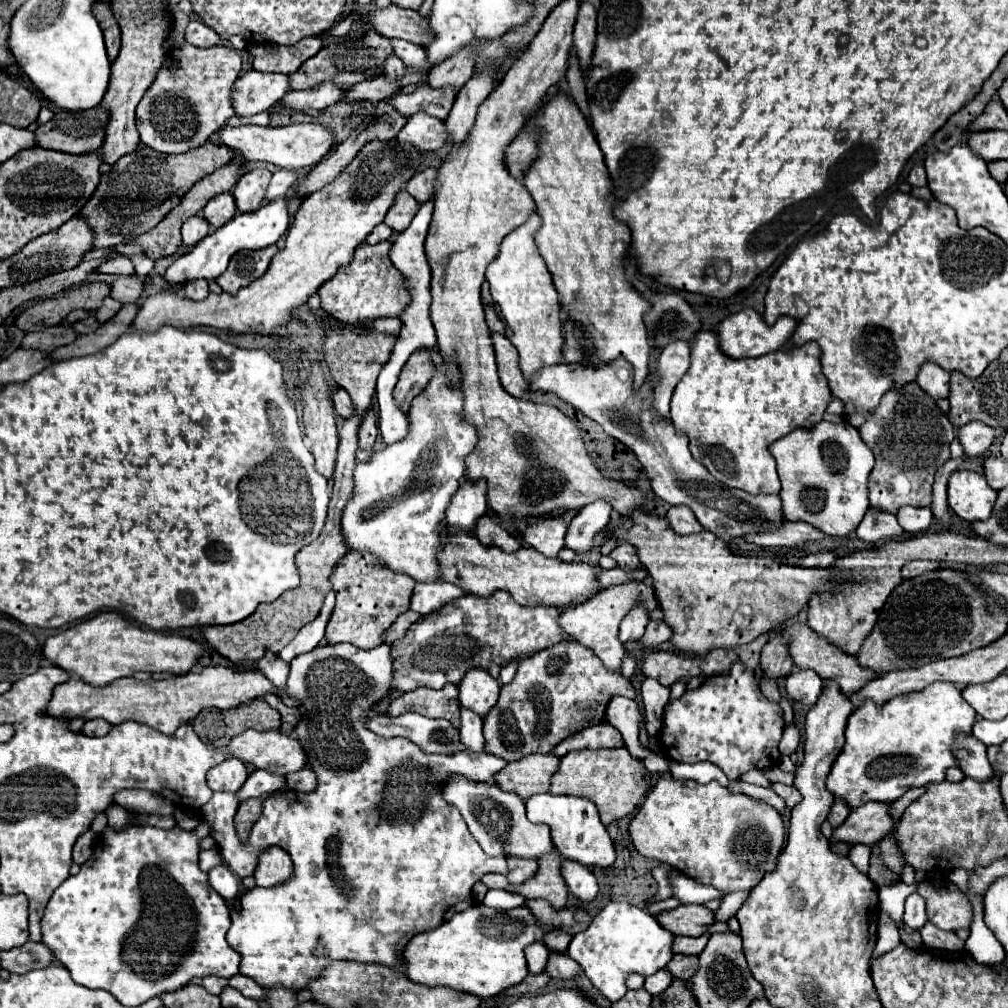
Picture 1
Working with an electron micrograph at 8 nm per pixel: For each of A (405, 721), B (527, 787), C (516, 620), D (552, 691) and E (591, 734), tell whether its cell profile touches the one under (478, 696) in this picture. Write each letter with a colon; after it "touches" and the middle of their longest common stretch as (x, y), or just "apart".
A: apart
B: apart
C: touches (469, 669)
D: touches (496, 701)
E: apart

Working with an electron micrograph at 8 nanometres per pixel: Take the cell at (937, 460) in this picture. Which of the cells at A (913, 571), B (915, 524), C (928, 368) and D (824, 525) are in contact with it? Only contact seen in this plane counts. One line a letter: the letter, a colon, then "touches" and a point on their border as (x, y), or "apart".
A: apart
B: touches (911, 505)
C: touches (925, 391)
D: touches (873, 465)

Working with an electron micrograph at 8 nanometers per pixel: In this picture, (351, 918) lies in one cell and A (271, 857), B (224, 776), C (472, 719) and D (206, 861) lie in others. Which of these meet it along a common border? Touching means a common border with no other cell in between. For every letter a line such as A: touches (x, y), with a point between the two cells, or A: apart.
A: touches (286, 853)
B: touches (225, 792)
C: touches (473, 752)
D: touches (220, 854)

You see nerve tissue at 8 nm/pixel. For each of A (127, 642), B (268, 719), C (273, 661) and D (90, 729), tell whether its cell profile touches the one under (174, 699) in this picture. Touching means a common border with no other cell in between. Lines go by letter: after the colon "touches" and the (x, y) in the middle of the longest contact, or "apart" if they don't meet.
A: touches (98, 685)
B: touches (226, 709)
C: touches (267, 678)
D: touches (102, 719)

